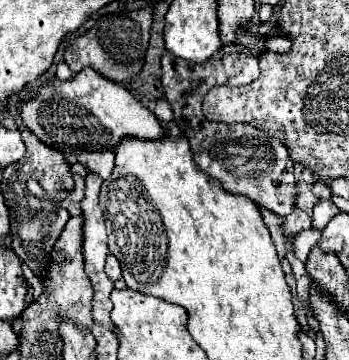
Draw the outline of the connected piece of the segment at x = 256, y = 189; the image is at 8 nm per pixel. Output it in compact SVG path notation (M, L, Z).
M243 45L221 47L207 63L201 65L187 63L171 53L165 53L161 67L165 97L173 109L177 127L187 135L197 167L205 175L217 179L225 191L245 195L277 215L289 215L297 203L297 185L293 163L283 143L279 143L273 135L267 135L267 131L259 131L251 125L213 123L201 113L203 97L215 85L249 85L259 77L259 63L251 51Z

